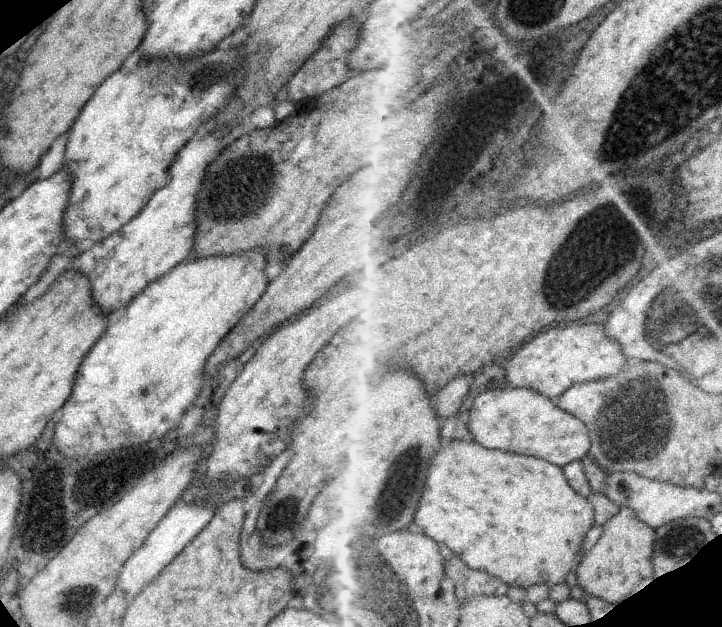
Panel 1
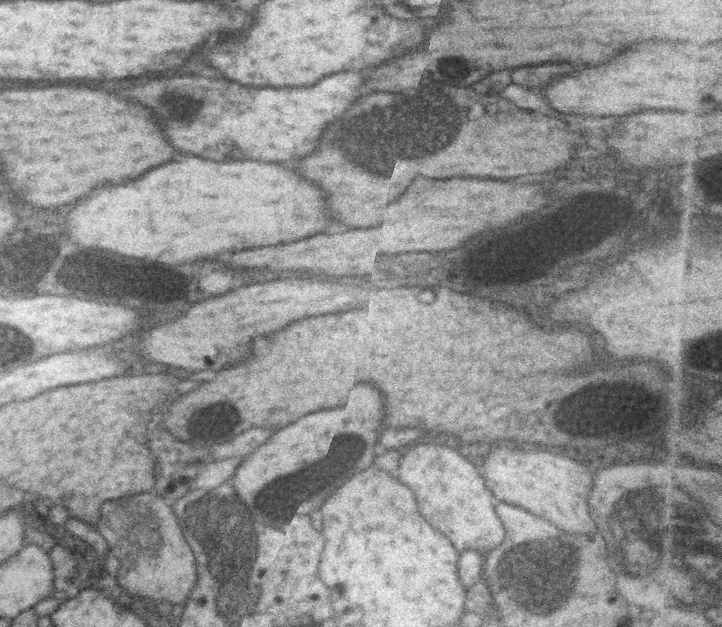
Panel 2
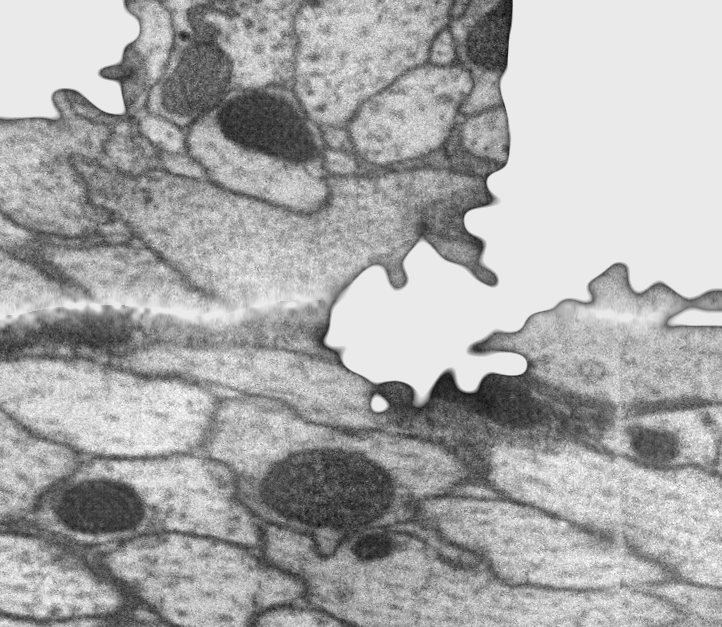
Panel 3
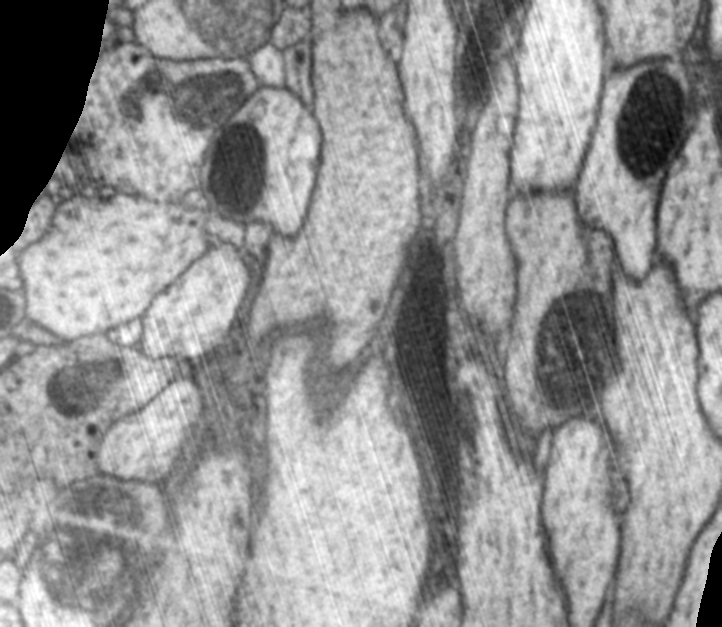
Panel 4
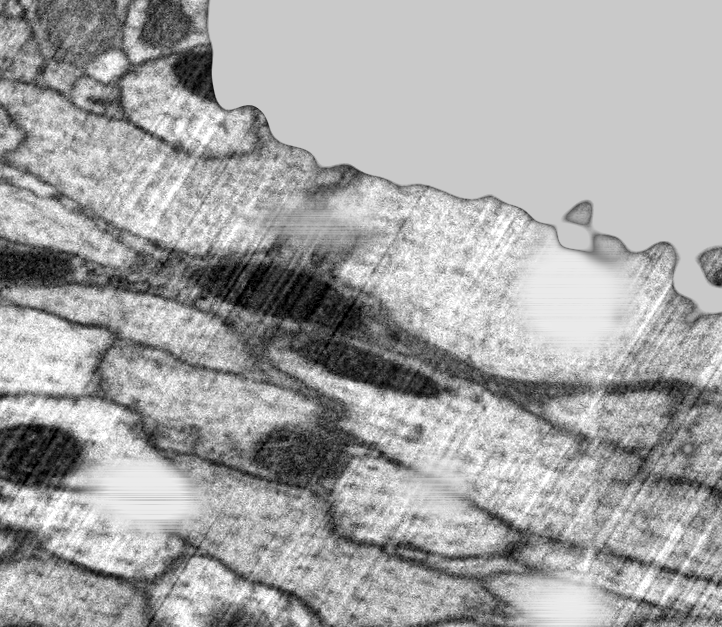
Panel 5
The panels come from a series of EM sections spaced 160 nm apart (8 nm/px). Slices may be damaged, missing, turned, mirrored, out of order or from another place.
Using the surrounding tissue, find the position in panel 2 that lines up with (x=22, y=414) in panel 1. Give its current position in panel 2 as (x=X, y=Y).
(x=89, y=168)

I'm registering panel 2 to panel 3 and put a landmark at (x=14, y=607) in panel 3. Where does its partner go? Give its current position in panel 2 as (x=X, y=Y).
(x=86, y=6)

